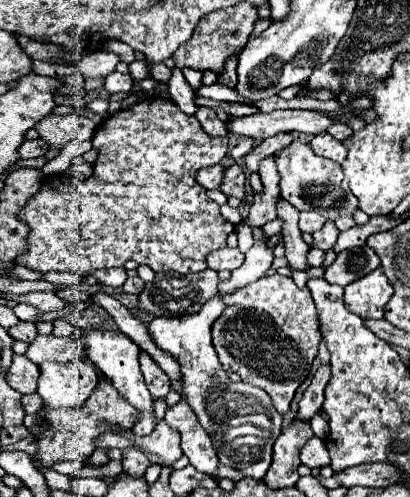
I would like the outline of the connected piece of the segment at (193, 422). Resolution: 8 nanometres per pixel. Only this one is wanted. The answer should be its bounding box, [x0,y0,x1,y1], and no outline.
[163,400,217,478]

